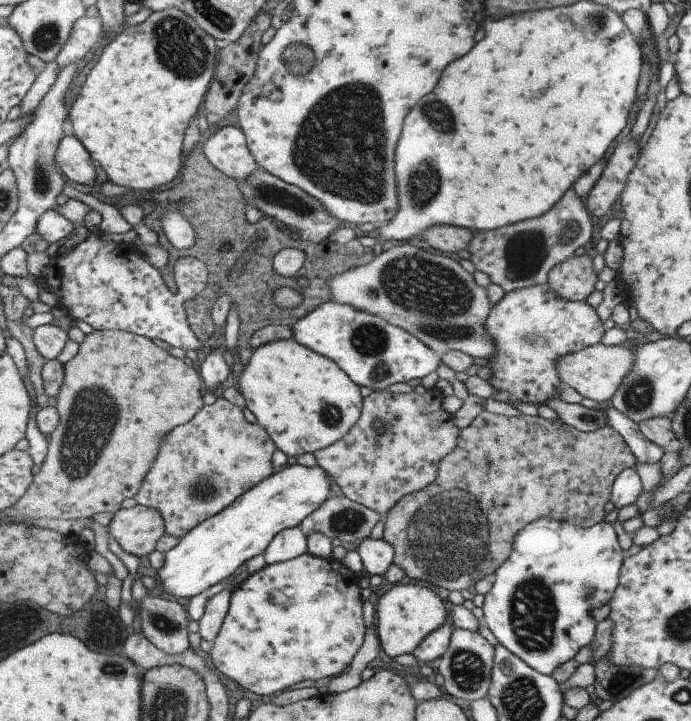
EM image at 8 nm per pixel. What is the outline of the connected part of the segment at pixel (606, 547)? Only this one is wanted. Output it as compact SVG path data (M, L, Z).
M541 518L532 522L516 536L512 555L494 574L495 582L484 596L485 626L499 643L520 656L531 668L553 677L553 673L569 662L581 646L587 646L593 638L595 622L589 616L591 608L597 608L611 600L611 592L620 584L621 548L615 532L607 522L601 521L589 528L577 528L568 521Z

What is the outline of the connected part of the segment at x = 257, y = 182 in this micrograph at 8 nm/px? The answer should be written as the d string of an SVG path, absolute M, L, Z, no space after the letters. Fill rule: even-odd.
M263 168L253 172L243 184L239 185L246 204L257 206L259 210L265 212L267 217L297 228L301 232L300 239L303 241L310 240L316 243L327 241L329 235L333 234L337 228L345 226L337 216L331 216L331 212L321 200Z

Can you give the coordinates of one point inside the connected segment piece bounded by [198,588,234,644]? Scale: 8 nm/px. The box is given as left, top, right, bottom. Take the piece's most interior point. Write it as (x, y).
(210, 624)

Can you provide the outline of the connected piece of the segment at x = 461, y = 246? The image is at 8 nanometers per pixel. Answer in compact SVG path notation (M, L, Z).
M437 226L429 228L423 236L424 241L431 247L449 254L459 254L463 250L467 250L471 244L471 238L475 236L475 232L467 228L459 226Z

